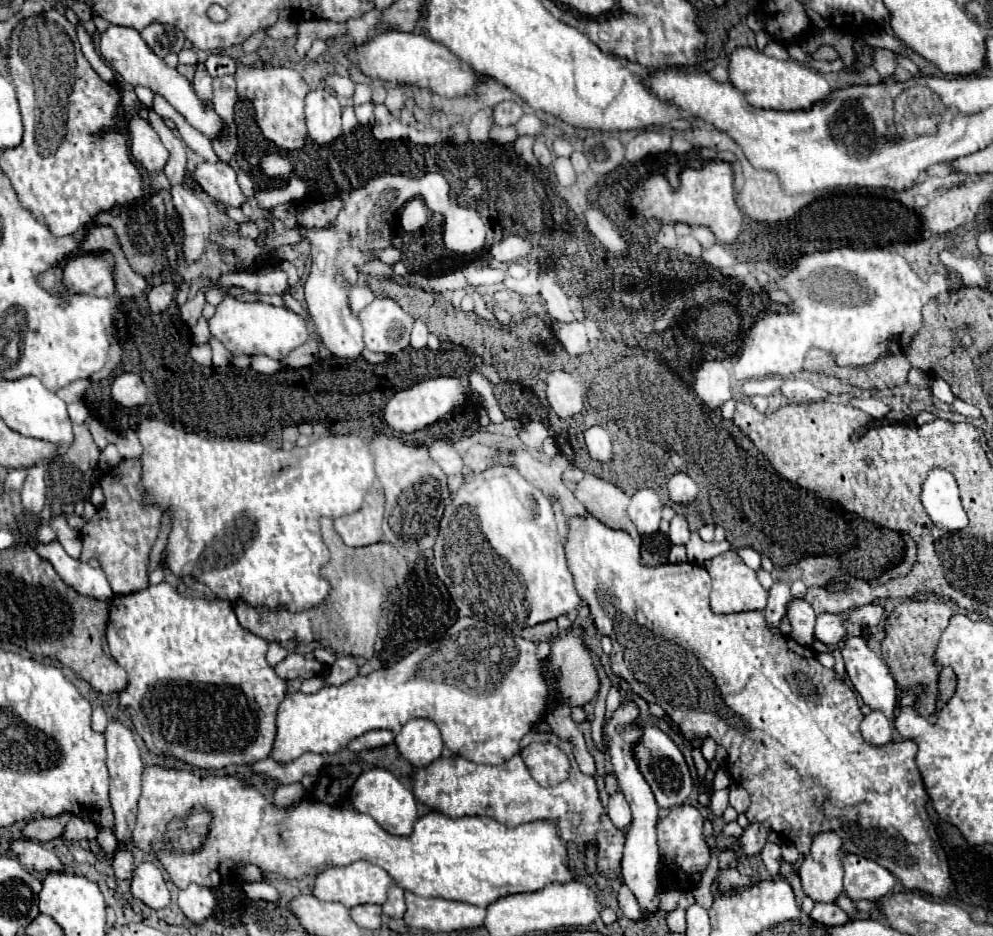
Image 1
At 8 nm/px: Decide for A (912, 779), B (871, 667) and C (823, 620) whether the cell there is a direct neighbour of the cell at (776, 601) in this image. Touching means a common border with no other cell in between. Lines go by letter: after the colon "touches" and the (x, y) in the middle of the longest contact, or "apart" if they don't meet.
A: touches (768, 625)
B: apart
C: apart

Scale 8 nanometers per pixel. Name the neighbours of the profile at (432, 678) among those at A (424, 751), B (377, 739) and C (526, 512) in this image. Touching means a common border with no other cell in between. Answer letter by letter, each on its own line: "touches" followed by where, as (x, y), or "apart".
A: touches (432, 722)
B: touches (370, 730)
C: touches (493, 624)

